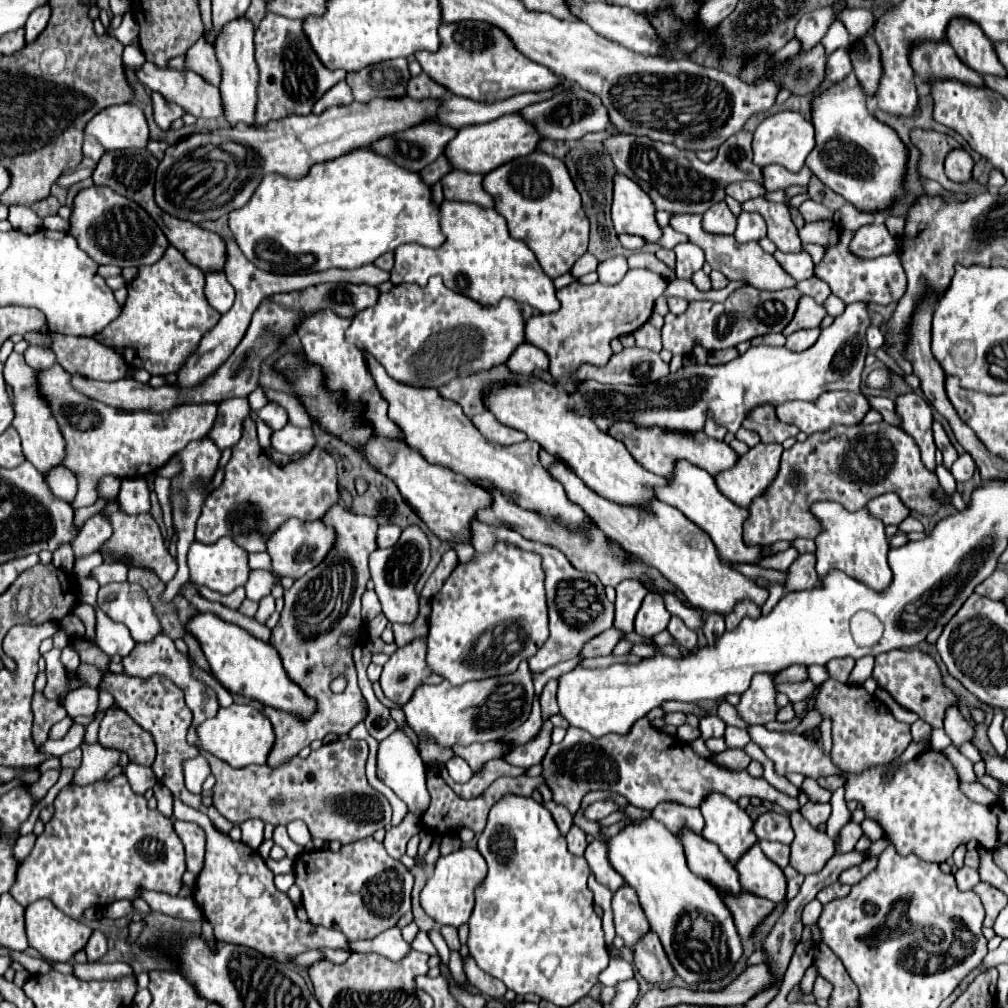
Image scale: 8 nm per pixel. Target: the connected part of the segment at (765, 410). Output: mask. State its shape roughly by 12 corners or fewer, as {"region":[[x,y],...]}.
{"region":[[756,407],[742,427],[762,443],[784,443],[798,435],[776,419],[774,407]]}

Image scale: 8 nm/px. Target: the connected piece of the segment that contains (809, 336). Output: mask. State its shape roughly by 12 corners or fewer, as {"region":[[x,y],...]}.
{"region":[[800,329],[786,337],[786,349],[804,351],[816,343],[820,329]]}

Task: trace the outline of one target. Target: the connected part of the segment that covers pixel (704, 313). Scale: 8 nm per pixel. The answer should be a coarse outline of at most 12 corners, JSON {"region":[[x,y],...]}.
{"region":[[740,287],[668,313],[664,349],[690,355],[780,333],[798,289]]}

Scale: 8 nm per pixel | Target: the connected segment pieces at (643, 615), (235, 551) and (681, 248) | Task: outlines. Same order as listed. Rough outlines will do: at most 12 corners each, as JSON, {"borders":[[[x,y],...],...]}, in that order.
{"borders":[[[648,593],[636,615],[638,635],[668,627],[670,613],[660,595]],[[230,537],[192,543],[190,581],[232,593],[248,581],[248,553]],[[692,243],[674,247],[678,279],[692,279],[704,253]]]}

